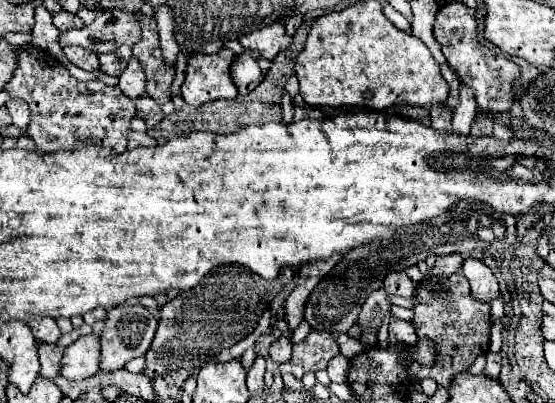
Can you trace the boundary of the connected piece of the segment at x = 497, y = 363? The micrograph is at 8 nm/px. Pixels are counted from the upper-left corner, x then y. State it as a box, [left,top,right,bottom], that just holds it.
[484,351,502,378]

